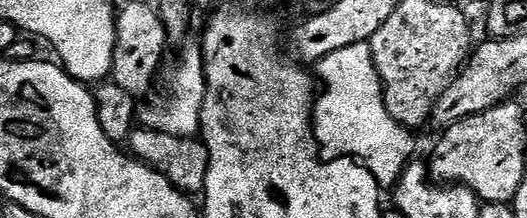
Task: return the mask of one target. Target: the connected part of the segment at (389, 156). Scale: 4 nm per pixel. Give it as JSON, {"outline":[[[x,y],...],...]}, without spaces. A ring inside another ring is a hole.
{"outline":[[[368,42],[331,52],[331,56],[316,63],[315,74],[325,81],[325,91],[316,95],[313,107],[313,136],[318,147],[337,160],[357,158],[353,160],[370,170],[382,191],[392,191],[402,170],[416,155],[413,153],[417,142],[413,139],[414,131],[399,124],[387,112],[385,91]]]}

